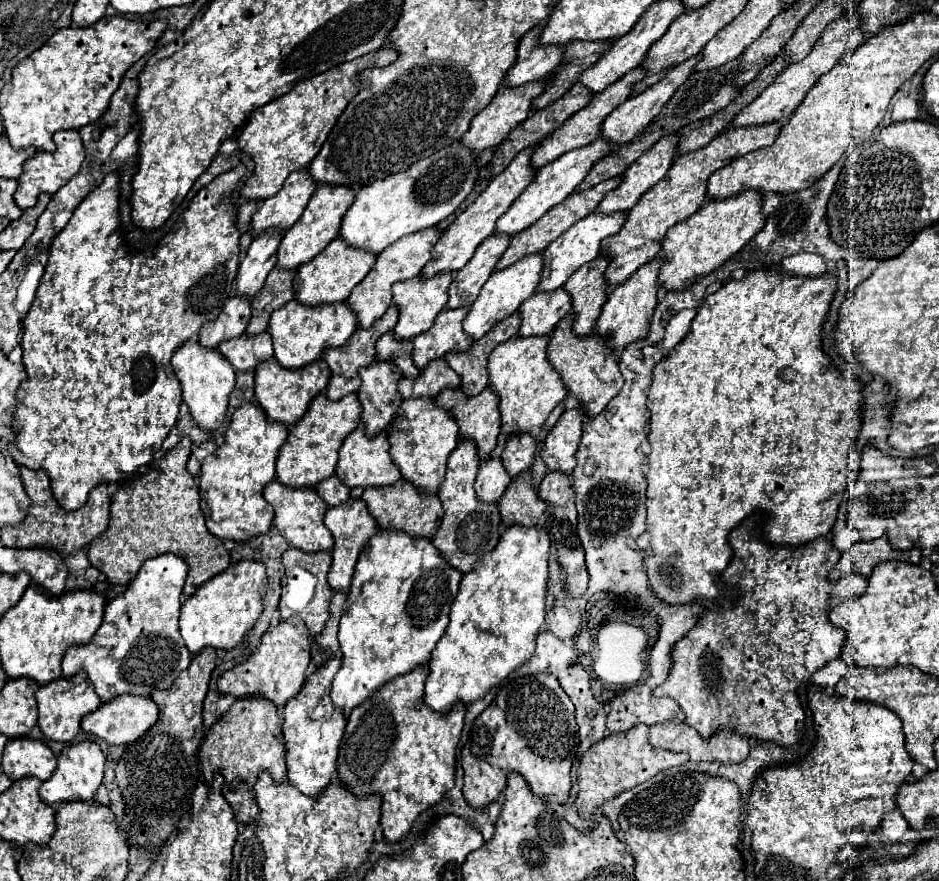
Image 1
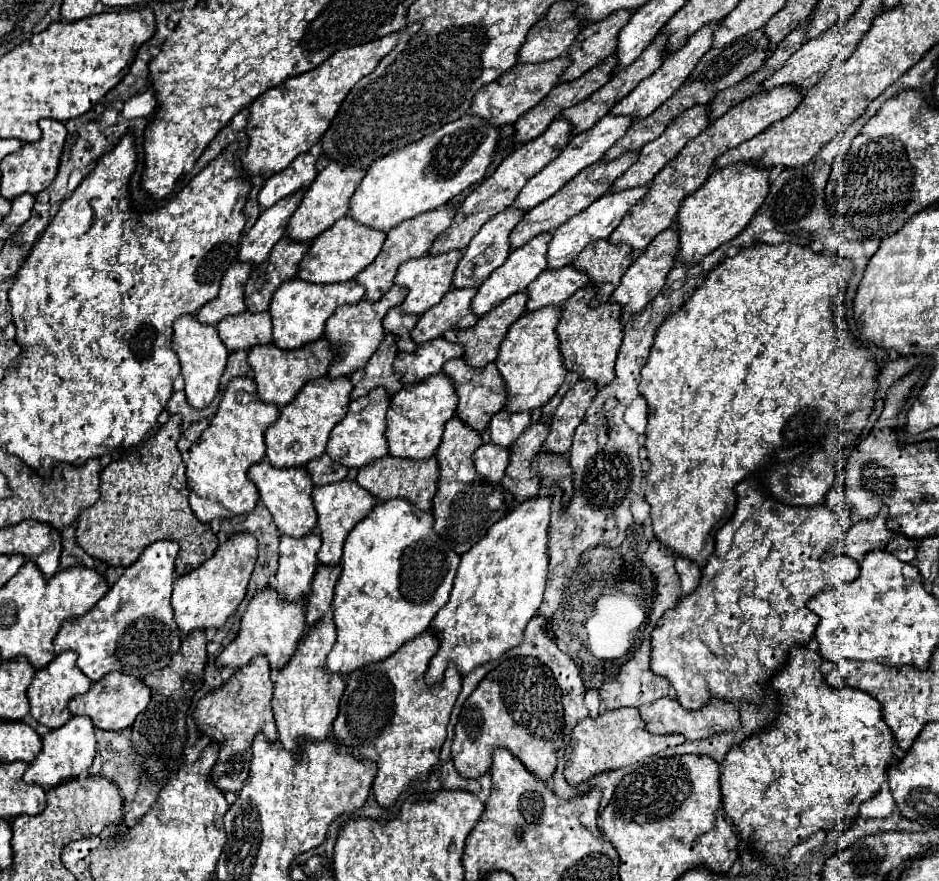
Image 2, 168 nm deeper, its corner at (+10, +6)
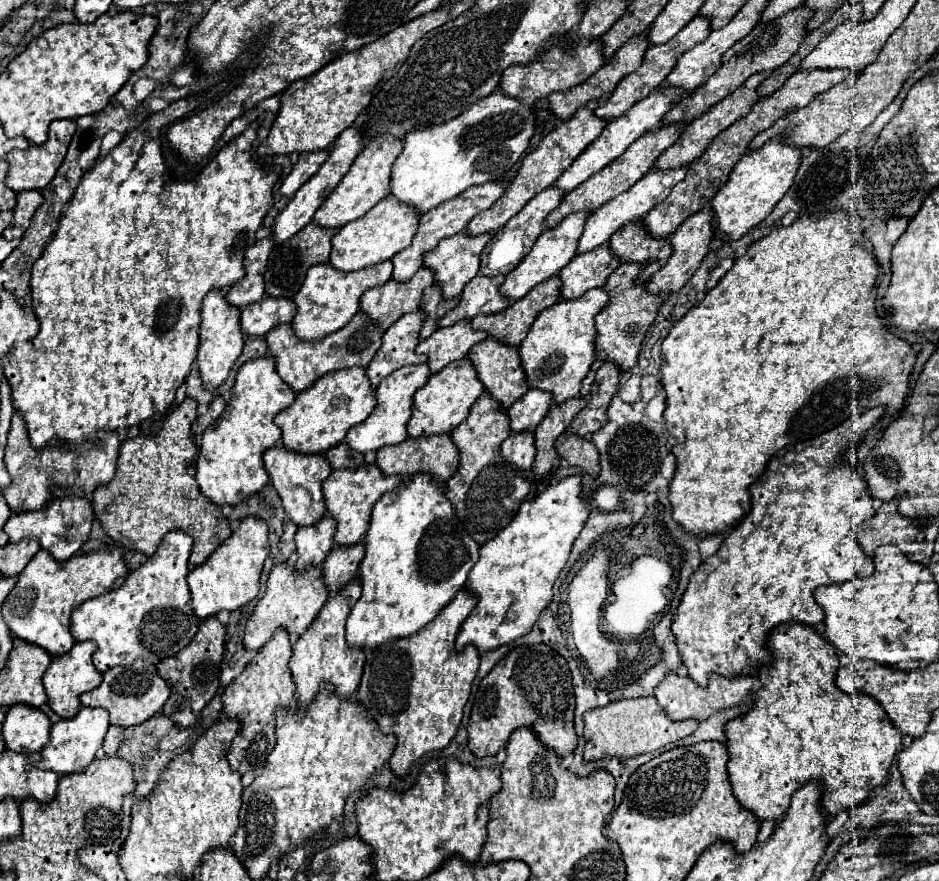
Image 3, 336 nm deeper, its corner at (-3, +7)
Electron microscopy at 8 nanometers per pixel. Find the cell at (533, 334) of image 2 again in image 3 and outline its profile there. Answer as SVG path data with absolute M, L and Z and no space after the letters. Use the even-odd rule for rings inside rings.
M590 289L578 299L560 301L544 309L530 327L530 333L520 343L522 369L530 387L552 393L554 403L564 403L566 399L578 397L580 381L586 377L594 361L594 317L606 305L608 295L604 289Z

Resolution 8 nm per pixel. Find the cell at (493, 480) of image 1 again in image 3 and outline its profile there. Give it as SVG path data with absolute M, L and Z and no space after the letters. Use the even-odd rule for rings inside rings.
M530 431L526 433L512 433L502 445L500 445L500 455L504 461L516 465L518 469L528 471L532 467L532 461L536 457L534 449L534 437Z

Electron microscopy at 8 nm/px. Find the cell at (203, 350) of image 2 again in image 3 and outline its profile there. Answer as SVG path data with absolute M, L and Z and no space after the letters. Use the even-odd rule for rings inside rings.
M210 291L202 303L200 315L200 347L198 347L198 371L206 391L216 391L230 375L232 365L240 357L244 347L244 335L240 331L240 311L226 303L222 291Z

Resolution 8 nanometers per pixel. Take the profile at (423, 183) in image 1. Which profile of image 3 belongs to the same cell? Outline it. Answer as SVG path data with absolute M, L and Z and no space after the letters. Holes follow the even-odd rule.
M496 89L490 97L484 97L454 121L410 131L402 153L392 165L388 195L422 215L440 203L454 199L472 185L500 179L526 151L528 141L534 135L534 121L532 107L506 97Z

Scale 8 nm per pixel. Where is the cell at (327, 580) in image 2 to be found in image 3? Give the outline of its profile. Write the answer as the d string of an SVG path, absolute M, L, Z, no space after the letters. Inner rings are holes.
M362 543L340 549L338 545L332 547L326 561L322 563L324 583L328 591L336 593L342 591L358 573L358 561L362 561Z

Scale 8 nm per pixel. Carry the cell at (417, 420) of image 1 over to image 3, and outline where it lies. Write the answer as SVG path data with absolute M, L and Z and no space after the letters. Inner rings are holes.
M460 359L456 363L446 365L440 373L430 375L428 383L414 393L412 417L408 421L408 437L422 437L432 433L450 433L458 423L468 417L470 407L482 395L484 385L478 381L474 367L468 359Z

